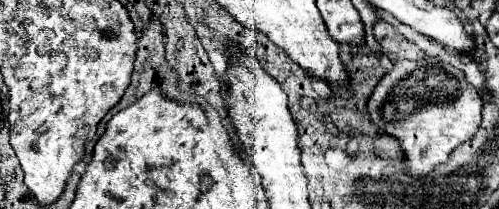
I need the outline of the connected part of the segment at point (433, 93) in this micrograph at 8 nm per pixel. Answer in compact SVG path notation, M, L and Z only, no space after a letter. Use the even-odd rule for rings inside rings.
M438 60L396 62L378 82L368 114L380 132L400 140L406 168L412 176L426 176L434 166L448 160L450 152L470 140L482 122L482 96L464 78L462 70Z

